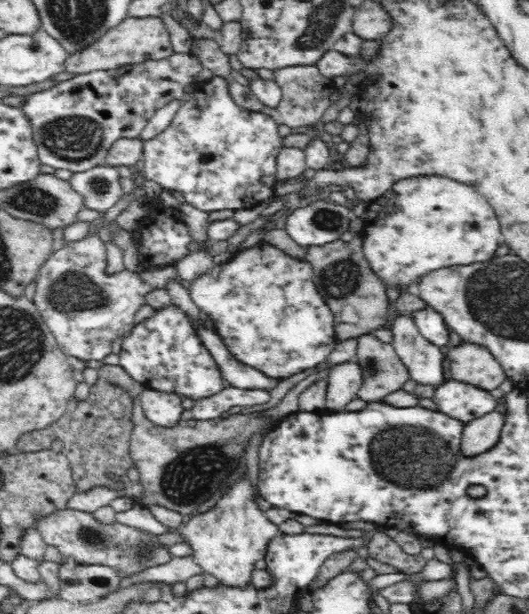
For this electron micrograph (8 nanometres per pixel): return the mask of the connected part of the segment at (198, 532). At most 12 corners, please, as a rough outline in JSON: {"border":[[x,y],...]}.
{"border":[[239,477],[213,508],[165,527],[134,503],[121,524],[182,533],[221,587],[251,586],[281,534]]}

